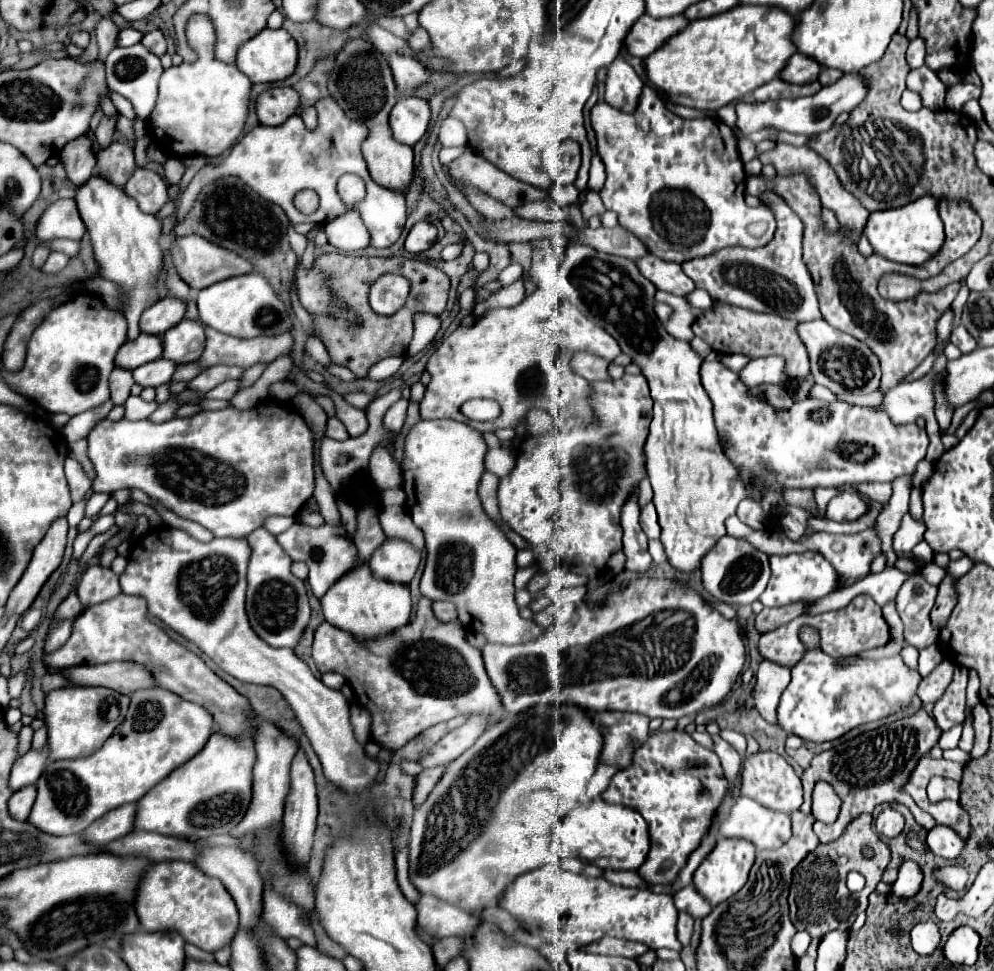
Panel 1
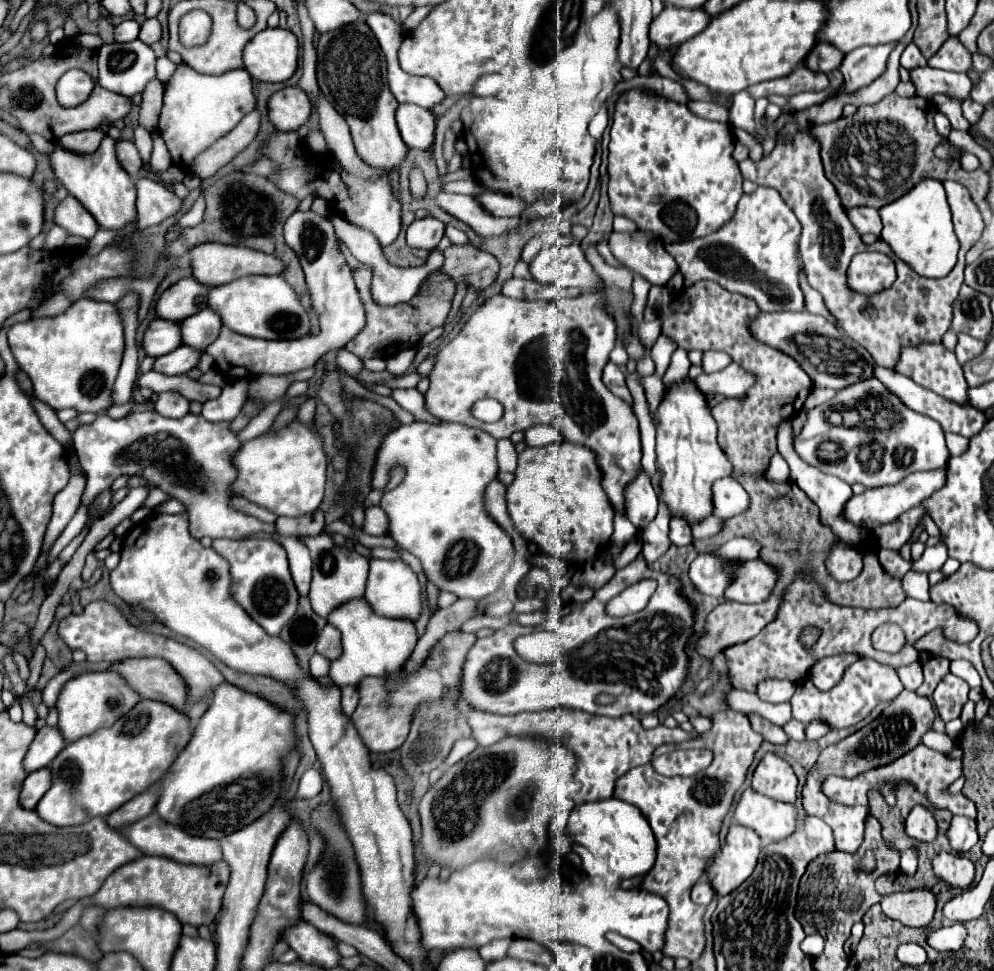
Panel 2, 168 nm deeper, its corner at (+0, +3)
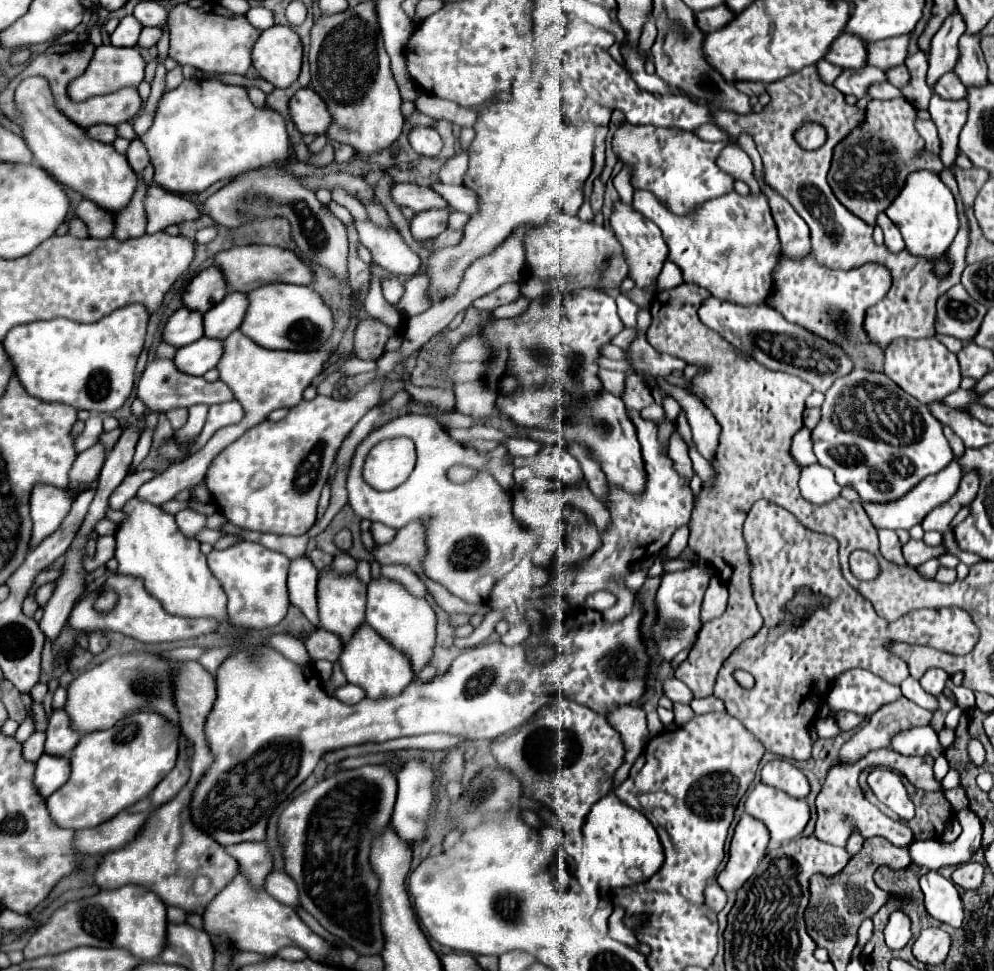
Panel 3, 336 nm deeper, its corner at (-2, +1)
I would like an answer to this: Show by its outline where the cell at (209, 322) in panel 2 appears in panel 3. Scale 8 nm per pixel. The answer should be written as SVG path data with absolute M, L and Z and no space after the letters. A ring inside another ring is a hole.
M229 292L213 310L205 312L205 336L225 340L245 318L249 300L245 292Z

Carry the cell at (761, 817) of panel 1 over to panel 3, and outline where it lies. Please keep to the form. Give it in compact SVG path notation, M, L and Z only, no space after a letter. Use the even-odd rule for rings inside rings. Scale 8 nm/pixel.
M759 782L747 796L745 812L765 822L773 842L789 842L797 838L809 822L809 806L805 800L793 798L763 782Z

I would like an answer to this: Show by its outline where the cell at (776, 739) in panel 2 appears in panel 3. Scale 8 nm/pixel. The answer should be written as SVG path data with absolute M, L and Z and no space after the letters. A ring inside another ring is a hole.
M757 500L745 520L743 534L751 564L753 598L765 626L727 658L719 670L713 696L725 704L727 714L741 720L767 752L793 760L807 760L811 756L813 740L809 728L827 700L831 682L849 668L867 668L891 684L905 680L907 666L889 652L889 642L924 644L951 654L967 654L973 650L973 622L959 608L913 610L895 622L879 618L871 602L841 576L837 540L805 530L797 518L781 506L769 500ZM827 580L839 582L839 590L827 608L817 608L813 616L805 620L783 610L783 606L793 600L797 586L809 586L811 592ZM735 670L749 672L755 678L755 686L749 690L741 688L733 678Z

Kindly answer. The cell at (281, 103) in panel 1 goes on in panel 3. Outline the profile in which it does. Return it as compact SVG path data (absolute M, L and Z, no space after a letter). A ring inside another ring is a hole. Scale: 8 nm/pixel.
M303 88L291 98L289 110L301 134L325 134L331 124L331 114L325 102L321 102L321 96L311 88Z

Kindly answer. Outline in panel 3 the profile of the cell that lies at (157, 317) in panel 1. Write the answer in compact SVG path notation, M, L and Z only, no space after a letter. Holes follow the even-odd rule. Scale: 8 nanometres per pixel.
M211 266L211 268L205 268L199 276L195 276L189 282L189 286L183 294L183 302L191 310L207 312L217 302L221 302L225 298L225 294L227 294L225 276L217 266Z

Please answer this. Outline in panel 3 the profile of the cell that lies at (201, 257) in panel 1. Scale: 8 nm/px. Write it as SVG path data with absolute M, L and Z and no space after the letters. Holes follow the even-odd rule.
M239 246L239 248L217 254L213 260L225 272L229 288L239 292L251 292L257 286L273 284L273 282L303 284L303 286L309 286L313 282L311 268L295 252L279 248L279 246Z

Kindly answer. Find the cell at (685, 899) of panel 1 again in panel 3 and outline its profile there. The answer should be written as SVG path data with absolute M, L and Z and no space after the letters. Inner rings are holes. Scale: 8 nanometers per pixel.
M713 878L707 888L705 888L705 900L709 902L709 906L713 906L713 910L721 912L723 906L727 904L727 892L717 884L717 880Z

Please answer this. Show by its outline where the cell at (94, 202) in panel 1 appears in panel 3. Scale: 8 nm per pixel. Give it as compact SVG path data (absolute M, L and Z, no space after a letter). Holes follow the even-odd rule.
M25 78L15 90L15 106L21 116L23 140L31 148L35 162L55 176L57 182L81 192L87 200L111 212L119 212L129 204L137 186L137 174L129 166L127 158L113 146L89 138L81 126L77 128L77 124L57 108L45 78Z

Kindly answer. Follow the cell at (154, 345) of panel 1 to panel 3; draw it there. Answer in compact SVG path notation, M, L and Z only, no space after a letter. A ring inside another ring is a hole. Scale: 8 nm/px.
M185 306L179 308L169 318L169 322L165 324L165 330L163 330L163 340L177 346L177 348L193 344L195 340L199 340L203 336L205 336L203 314L197 312L197 310L185 308Z

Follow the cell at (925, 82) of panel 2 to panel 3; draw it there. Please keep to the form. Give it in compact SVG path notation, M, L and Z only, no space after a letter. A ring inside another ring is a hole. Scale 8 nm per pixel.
M901 64L901 66L895 66L895 68L889 68L885 70L885 76L887 76L887 82L901 88L909 82L909 72L907 72L907 66Z

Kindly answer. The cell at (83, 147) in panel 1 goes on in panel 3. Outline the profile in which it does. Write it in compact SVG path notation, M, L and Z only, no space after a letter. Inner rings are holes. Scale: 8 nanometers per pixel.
M97 124L97 126L91 126L91 128L87 130L87 134L89 134L93 140L105 142L105 144L113 144L113 140L117 138L117 128L115 128L115 126L109 126L109 124Z

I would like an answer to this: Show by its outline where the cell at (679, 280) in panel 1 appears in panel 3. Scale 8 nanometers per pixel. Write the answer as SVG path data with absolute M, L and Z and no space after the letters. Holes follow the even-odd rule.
M617 200L613 204L613 214L609 218L611 228L615 230L619 242L625 248L625 258L629 262L629 276L635 282L635 288L647 288L653 284L653 280L659 276L663 262L667 258L667 244L661 236L661 230L655 222L651 222L649 218L645 218L643 214L639 214L633 206L623 204L621 200Z

